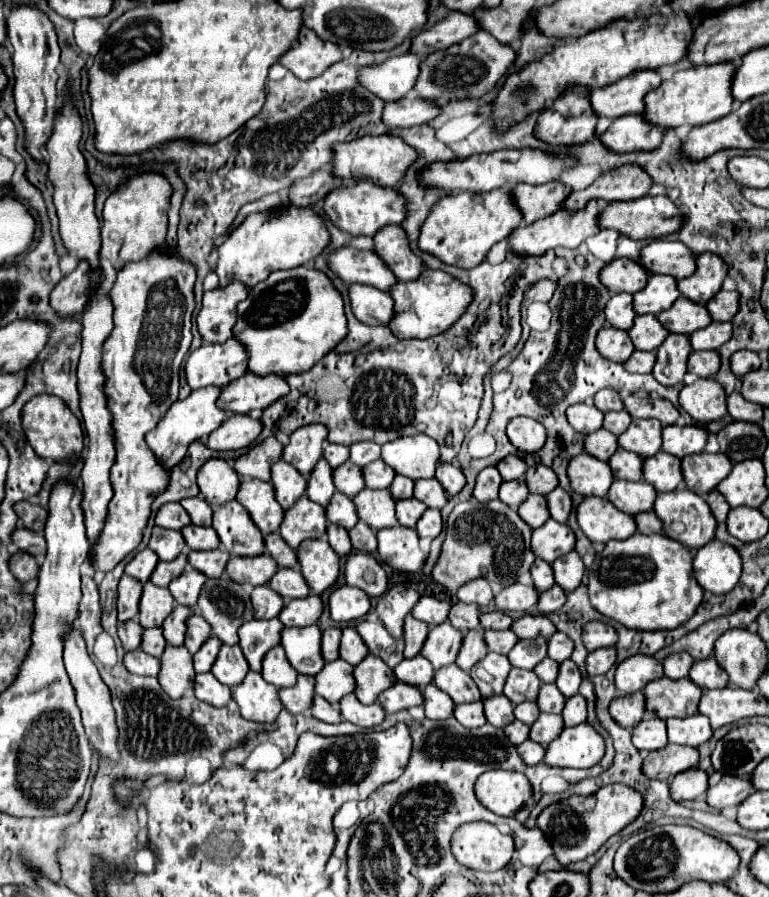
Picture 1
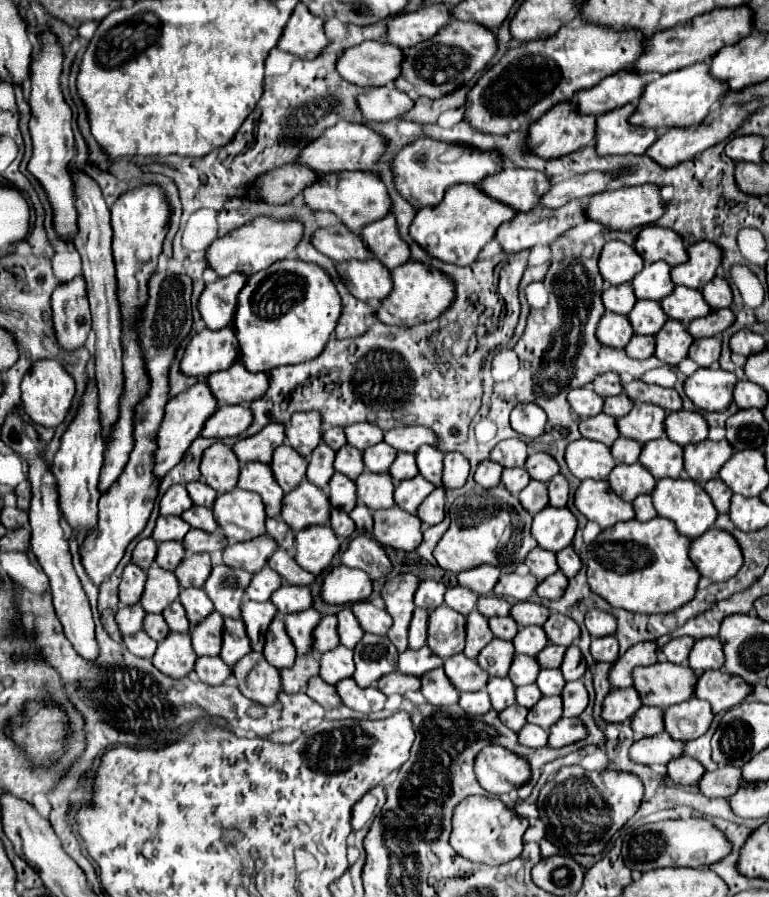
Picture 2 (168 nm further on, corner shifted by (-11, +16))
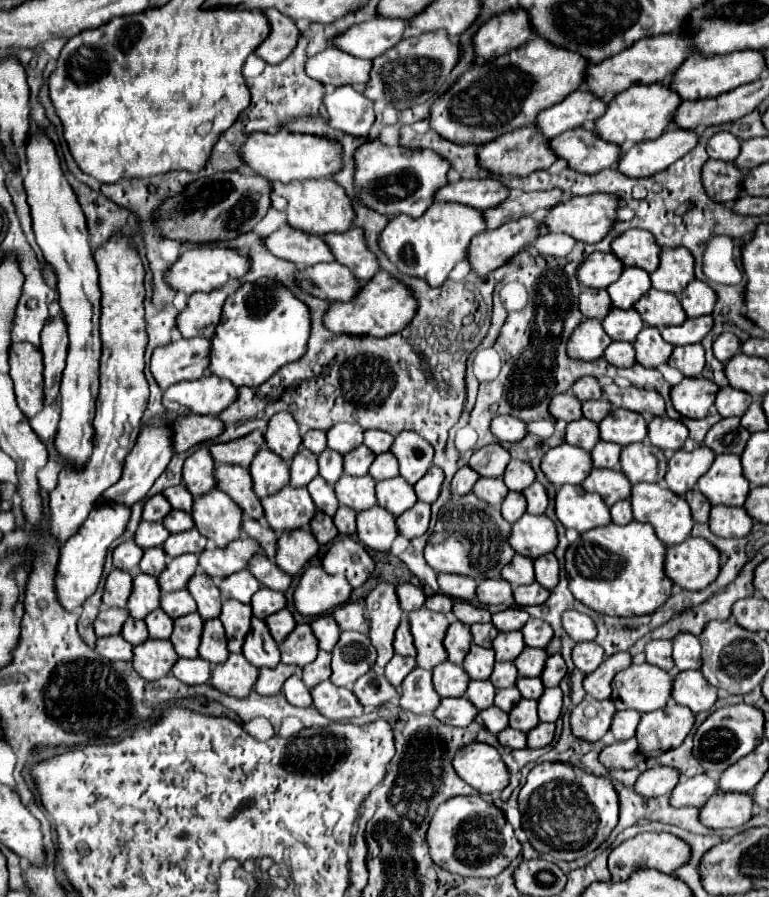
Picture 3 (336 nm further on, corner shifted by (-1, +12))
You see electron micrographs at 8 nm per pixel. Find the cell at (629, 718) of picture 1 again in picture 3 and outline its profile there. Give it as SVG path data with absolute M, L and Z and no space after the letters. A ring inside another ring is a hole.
M586 696L570 714L570 724L574 736L586 742L598 742L612 726L612 716L616 714L612 700L594 700Z

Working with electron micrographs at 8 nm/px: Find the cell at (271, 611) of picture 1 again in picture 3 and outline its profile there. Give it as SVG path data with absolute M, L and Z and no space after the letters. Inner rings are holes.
M242 570L242 572L236 572L228 578L222 580L220 584L220 592L222 592L222 598L234 598L242 604L250 604L250 598L254 592L260 590L260 582L252 576L252 572L248 570Z

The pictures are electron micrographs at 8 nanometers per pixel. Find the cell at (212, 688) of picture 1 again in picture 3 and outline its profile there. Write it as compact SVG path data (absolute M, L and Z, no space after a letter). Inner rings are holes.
M180 658L174 668L172 674L182 680L184 684L196 686L196 684L206 684L210 678L210 664L202 658L192 658L192 660L184 660Z

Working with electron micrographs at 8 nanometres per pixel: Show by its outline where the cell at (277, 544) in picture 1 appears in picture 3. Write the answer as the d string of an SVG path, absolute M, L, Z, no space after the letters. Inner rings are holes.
M244 518L242 528L244 528L244 532L248 536L252 536L254 540L258 540L260 546L262 546L262 550L266 552L266 556L270 560L274 560L274 556L276 556L276 542L278 542L276 532L270 526L264 526L262 522L252 520L252 518Z

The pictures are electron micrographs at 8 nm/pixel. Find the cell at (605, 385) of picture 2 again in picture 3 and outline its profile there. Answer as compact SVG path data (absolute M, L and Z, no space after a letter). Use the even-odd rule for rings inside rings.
M584 376L580 380L576 380L576 384L572 386L574 394L578 400L598 400L602 398L602 388L598 384L598 380L594 376Z

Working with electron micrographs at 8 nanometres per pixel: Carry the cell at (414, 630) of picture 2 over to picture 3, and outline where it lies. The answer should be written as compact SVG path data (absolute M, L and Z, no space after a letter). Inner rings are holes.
M406 616L402 618L398 630L396 630L396 640L394 640L394 650L402 656L416 656L416 648L412 642L412 634L410 634L410 624L406 620Z

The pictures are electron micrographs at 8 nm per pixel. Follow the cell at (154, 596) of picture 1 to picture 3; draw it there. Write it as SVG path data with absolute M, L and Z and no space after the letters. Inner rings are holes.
M140 572L134 578L132 596L128 598L130 616L136 618L136 620L146 618L152 610L156 610L160 606L160 594L162 592L160 592L160 586L158 586L158 578Z

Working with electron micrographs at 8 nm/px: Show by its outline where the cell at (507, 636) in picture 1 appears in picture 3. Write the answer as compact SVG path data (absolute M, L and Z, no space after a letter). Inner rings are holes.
M472 624L472 638L478 646L492 646L494 638L498 636L498 628L494 624Z

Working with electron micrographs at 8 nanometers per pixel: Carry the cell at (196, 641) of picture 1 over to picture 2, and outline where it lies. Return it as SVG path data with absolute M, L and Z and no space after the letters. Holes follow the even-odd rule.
M186 588L186 590L180 590L178 600L184 606L186 616L188 616L188 620L190 620L192 626L198 624L200 620L204 620L214 610L214 606L210 604L210 598L206 596L206 592L202 588Z

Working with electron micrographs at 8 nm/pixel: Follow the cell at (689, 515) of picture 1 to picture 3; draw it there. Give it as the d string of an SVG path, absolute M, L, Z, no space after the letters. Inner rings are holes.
M634 484L630 498L632 498L634 520L652 524L656 530L656 536L666 546L676 546L690 536L694 520L692 520L692 512L690 512L688 502L684 500L684 496L678 496L670 488L662 488L660 484Z

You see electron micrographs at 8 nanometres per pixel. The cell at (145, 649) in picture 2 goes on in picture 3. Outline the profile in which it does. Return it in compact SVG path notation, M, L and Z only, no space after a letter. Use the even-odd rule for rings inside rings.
M110 636L110 638L98 638L96 652L108 660L132 660L134 646L128 644L122 636Z

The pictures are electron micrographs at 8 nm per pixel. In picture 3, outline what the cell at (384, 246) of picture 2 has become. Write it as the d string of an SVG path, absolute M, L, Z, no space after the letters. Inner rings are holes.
M352 226L348 232L328 234L324 240L330 246L336 262L346 264L362 284L366 284L380 270L378 258L366 246L362 228Z

